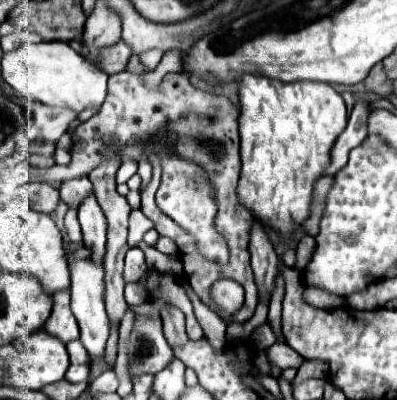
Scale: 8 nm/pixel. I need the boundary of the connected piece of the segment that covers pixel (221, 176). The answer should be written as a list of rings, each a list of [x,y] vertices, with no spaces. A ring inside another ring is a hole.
[[[123,71],[109,77],[109,93],[101,109],[85,123],[81,123],[75,129],[73,149],[71,149],[71,163],[69,165],[53,165],[49,169],[33,169],[33,181],[67,181],[73,177],[87,175],[95,165],[107,157],[109,149],[103,145],[103,133],[111,133],[119,141],[121,151],[135,151],[131,153],[135,159],[141,157],[141,153],[147,155],[149,163],[153,165],[153,179],[147,183],[147,187],[141,191],[141,211],[145,217],[149,217],[155,223],[155,229],[159,235],[169,237],[179,247],[179,257],[185,267],[185,275],[189,285],[195,289],[195,293],[201,297],[201,301],[207,305],[207,295],[211,285],[217,279],[235,279],[245,289],[245,305],[239,309],[231,321],[247,321],[253,317],[259,293],[255,285],[255,277],[249,265],[249,229],[253,225],[253,213],[239,203],[237,197],[237,183],[241,173],[241,159],[239,159],[239,133],[237,133],[237,117],[239,109],[223,95],[215,95],[209,91],[201,91],[191,85],[187,73],[167,73],[157,89],[149,89],[143,85],[141,75]],[[163,151],[179,153],[181,157],[191,157],[193,161],[199,161],[211,177],[211,183],[217,191],[217,205],[225,209],[225,239],[231,249],[231,259],[225,267],[215,265],[213,261],[207,261],[197,249],[195,241],[191,241],[191,235],[185,229],[179,229],[175,221],[171,221],[165,213],[159,213],[159,207],[155,205],[155,191],[159,187],[159,157]]]

